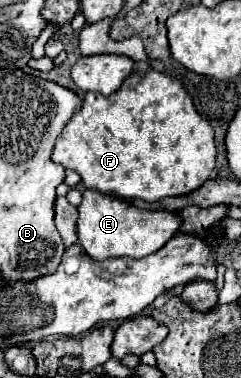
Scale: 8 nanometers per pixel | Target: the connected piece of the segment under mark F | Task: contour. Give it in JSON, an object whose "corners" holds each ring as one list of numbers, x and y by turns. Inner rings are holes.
{"corners":[[148,70,132,72,122,82,118,92,110,96,88,92,80,110,76,110,74,118,70,118,64,126,54,146,52,160,68,170,78,172,84,186,90,190,114,194,120,198,156,202,166,196,188,194,202,186,216,166,216,144,212,126,196,112,186,86,166,74]]}

